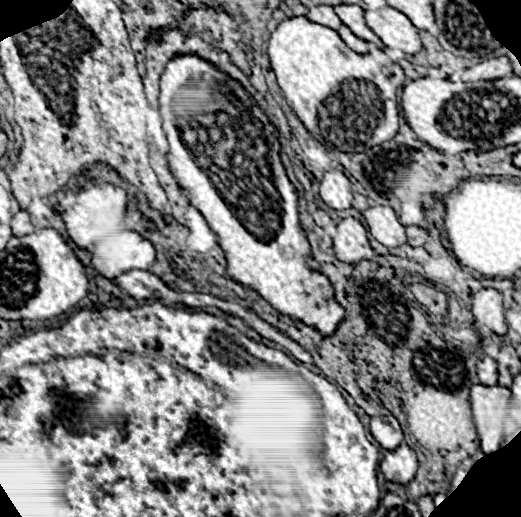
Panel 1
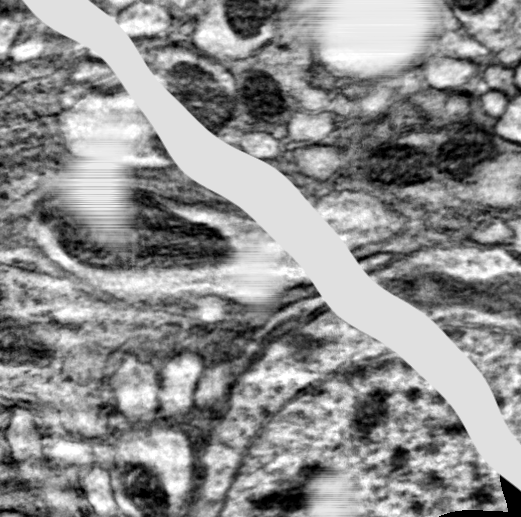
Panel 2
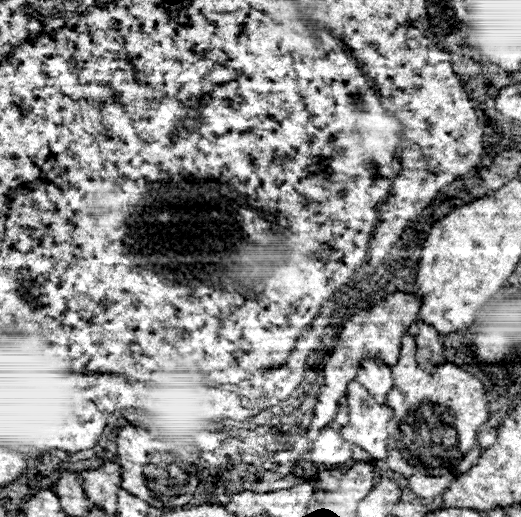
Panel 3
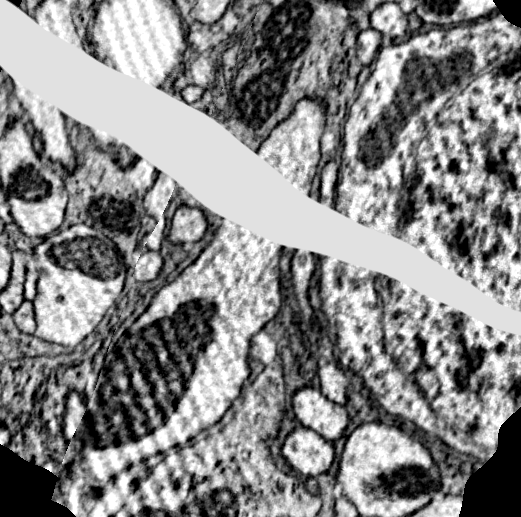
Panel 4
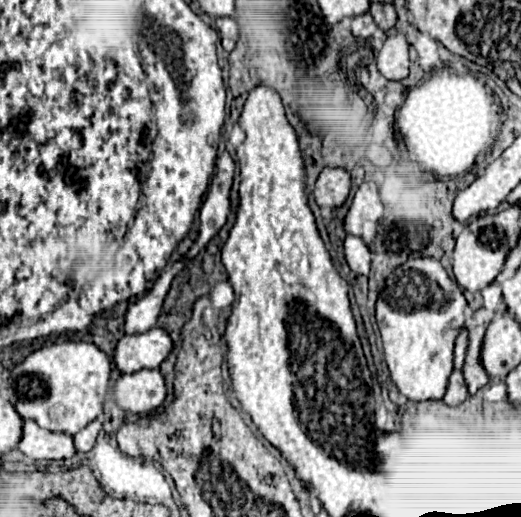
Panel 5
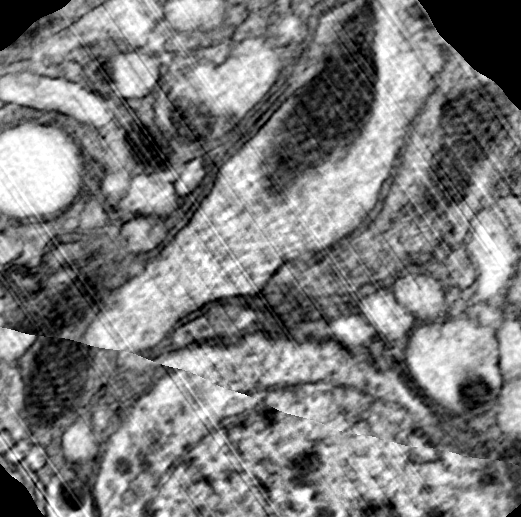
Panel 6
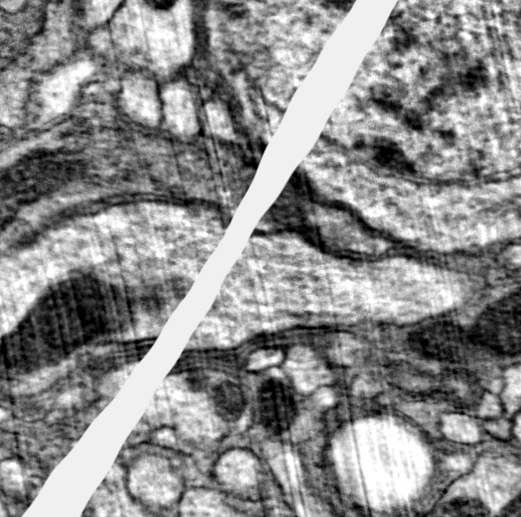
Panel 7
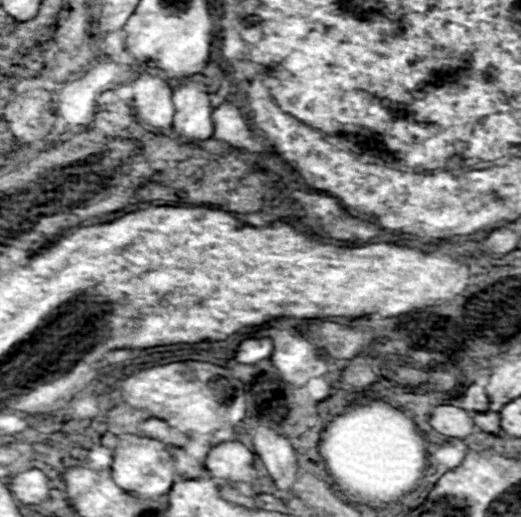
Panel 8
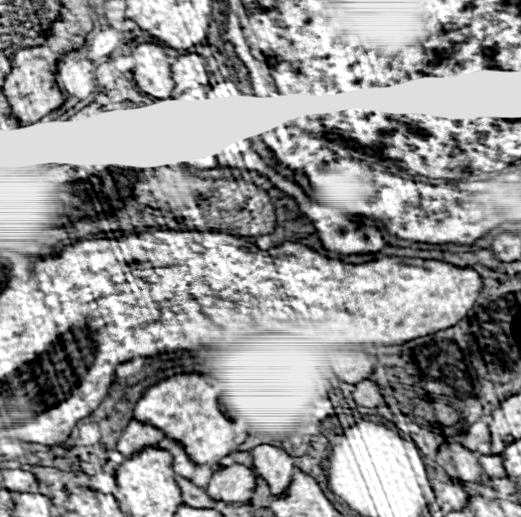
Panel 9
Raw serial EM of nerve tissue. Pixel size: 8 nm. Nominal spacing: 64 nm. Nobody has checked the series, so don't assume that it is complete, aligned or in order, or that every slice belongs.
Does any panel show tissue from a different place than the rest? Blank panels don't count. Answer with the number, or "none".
3

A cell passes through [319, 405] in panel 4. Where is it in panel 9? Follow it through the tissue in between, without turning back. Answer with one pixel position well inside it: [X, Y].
[191, 74]

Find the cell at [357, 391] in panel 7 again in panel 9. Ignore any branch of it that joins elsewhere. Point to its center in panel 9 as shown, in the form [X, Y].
[366, 395]

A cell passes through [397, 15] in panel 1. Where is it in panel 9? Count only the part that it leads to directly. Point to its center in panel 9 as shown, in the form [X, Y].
[146, 490]

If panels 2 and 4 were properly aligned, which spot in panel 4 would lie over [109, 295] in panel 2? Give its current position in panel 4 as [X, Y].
[204, 422]

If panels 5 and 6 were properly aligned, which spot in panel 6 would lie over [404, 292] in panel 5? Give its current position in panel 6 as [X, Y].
[196, 115]

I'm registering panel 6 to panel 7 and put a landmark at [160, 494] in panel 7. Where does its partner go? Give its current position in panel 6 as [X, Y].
[185, 8]

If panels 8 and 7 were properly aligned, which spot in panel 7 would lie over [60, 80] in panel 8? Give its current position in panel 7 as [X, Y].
[48, 72]

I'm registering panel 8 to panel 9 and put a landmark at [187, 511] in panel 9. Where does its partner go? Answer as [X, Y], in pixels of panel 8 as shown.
[184, 480]

